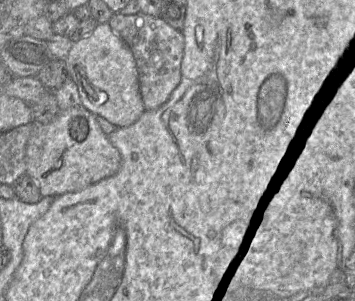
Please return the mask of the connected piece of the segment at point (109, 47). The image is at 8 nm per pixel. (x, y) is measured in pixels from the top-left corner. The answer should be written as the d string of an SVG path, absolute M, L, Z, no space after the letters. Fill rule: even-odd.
M108 22L97 24L89 36L74 42L65 58L65 63L69 78L77 86L81 105L94 115L105 118L117 128L122 128L132 125L145 111L133 53L124 41L113 32Z

